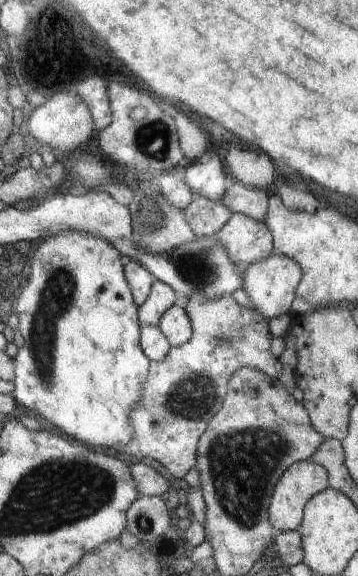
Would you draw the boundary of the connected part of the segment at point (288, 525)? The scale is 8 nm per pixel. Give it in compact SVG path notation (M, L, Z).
M313 460L301 461L292 464L288 471L278 480L276 490L272 496L270 504L270 520L275 531L284 533L289 531L299 531L304 523L304 508L307 503L319 493L331 488L329 474L323 465L317 464Z

